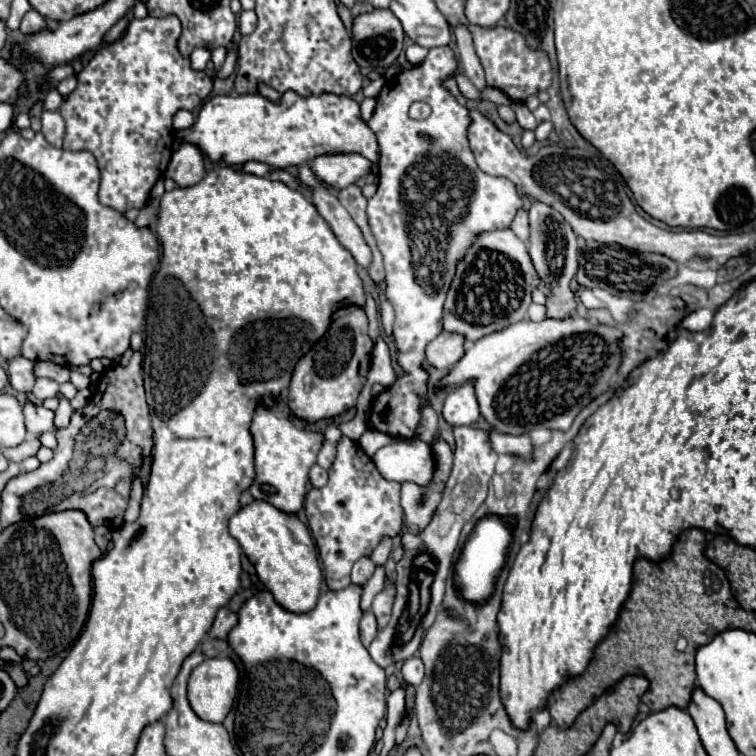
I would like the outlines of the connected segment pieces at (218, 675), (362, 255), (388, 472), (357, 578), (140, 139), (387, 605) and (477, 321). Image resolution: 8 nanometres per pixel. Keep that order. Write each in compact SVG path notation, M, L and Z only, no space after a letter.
M230 657L204 659L190 675L188 699L194 713L212 723L222 723L238 691L238 667Z
M308 165L300 167L298 177L300 177L306 185L310 185L310 187L314 189L314 195L312 195L314 205L316 205L318 213L328 221L328 225L332 227L332 231L334 231L334 235L338 237L338 241L340 241L341 245L346 247L346 249L354 255L354 259L356 259L356 263L358 263L360 267L368 269L370 263L372 263L372 251L370 251L368 243L364 241L364 235L362 235L360 227L354 223L354 219L350 217L350 213L340 205L338 197L334 197L326 187L322 187L322 185L316 181L316 177L314 177L314 173L310 171Z
M404 439L386 447L380 447L372 455L374 465L388 481L428 485L434 475L432 447L420 439Z
M370 557L358 559L358 561L354 563L354 567L352 567L352 583L358 585L358 587L364 587L364 585L368 583L368 579L372 577L374 569L376 569L376 565L372 563Z
M146 17L130 19L124 35L110 45L104 45L90 63L78 75L76 89L60 105L60 115L66 121L64 149L68 151L90 151L100 169L100 191L98 199L102 205L126 213L128 209L144 207L150 189L166 171L172 155L174 127L172 115L180 109L194 111L212 91L212 81L204 71L194 71L190 59L182 57L176 49L176 41L182 33L176 17Z
M390 583L384 591L380 591L374 601L372 601L372 613L376 615L378 621L378 631L384 629L390 621L390 611L392 611L392 601L394 601L394 583Z
M510 229L480 233L474 247L458 263L454 281L450 285L444 303L444 331L460 333L466 345L478 341L480 337L500 331L526 317L532 303L532 291L540 285L524 241L520 241Z

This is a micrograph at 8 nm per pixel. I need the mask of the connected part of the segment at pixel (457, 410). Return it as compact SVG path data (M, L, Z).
M472 383L462 385L460 389L452 389L446 395L442 417L452 427L472 425L480 417L480 409L476 405L476 395L472 389Z

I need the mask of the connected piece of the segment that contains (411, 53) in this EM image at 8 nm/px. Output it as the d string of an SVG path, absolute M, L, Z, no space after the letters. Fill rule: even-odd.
M410 45L408 49L406 49L406 59L412 63L412 65L418 65L424 57L426 57L426 53L428 53L428 49L426 47L420 47L420 45Z

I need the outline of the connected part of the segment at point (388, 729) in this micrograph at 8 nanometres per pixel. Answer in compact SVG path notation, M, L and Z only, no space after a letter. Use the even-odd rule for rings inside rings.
M396 689L386 699L386 727L384 727L384 745L390 749L390 741L394 739L394 729L404 715L404 689Z

